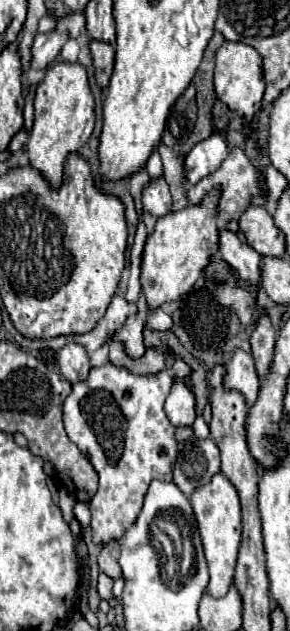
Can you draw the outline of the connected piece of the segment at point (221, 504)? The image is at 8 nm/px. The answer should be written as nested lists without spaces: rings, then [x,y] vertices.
[[[217,473],[217,475],[213,475],[213,479],[209,483],[201,485],[201,487],[197,487],[197,491],[193,491],[191,505],[195,511],[201,539],[203,539],[205,557],[207,557],[209,575],[211,575],[207,593],[211,593],[213,597],[223,597],[233,581],[237,551],[239,551],[239,543],[241,543],[241,505],[239,505],[237,489],[233,487],[233,483],[229,483],[229,479],[225,479],[225,475]]]

